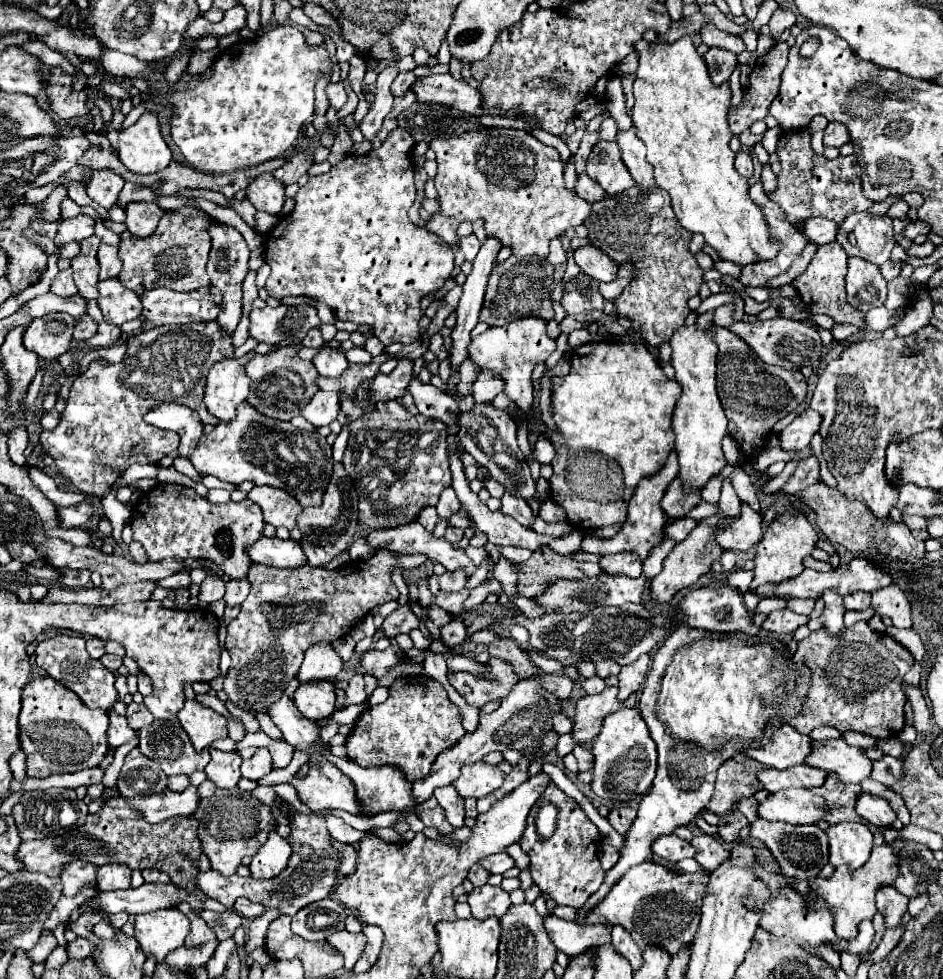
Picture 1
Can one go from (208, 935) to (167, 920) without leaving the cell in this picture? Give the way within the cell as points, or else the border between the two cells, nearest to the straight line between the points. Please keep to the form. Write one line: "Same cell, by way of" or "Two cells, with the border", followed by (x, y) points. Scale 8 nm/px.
Two cells, with the border (184, 946), (185, 939), (187, 938), (188, 932), (190, 931), (190, 921), (186, 915)

